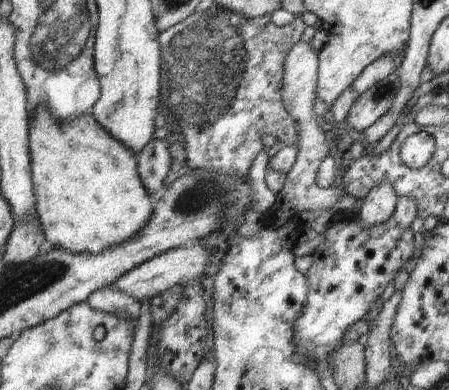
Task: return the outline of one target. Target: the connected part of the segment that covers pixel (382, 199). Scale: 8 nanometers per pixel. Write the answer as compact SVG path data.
M389 181L380 182L367 193L360 210L357 211L357 216L366 224L365 227L384 223L393 216L398 197Z

